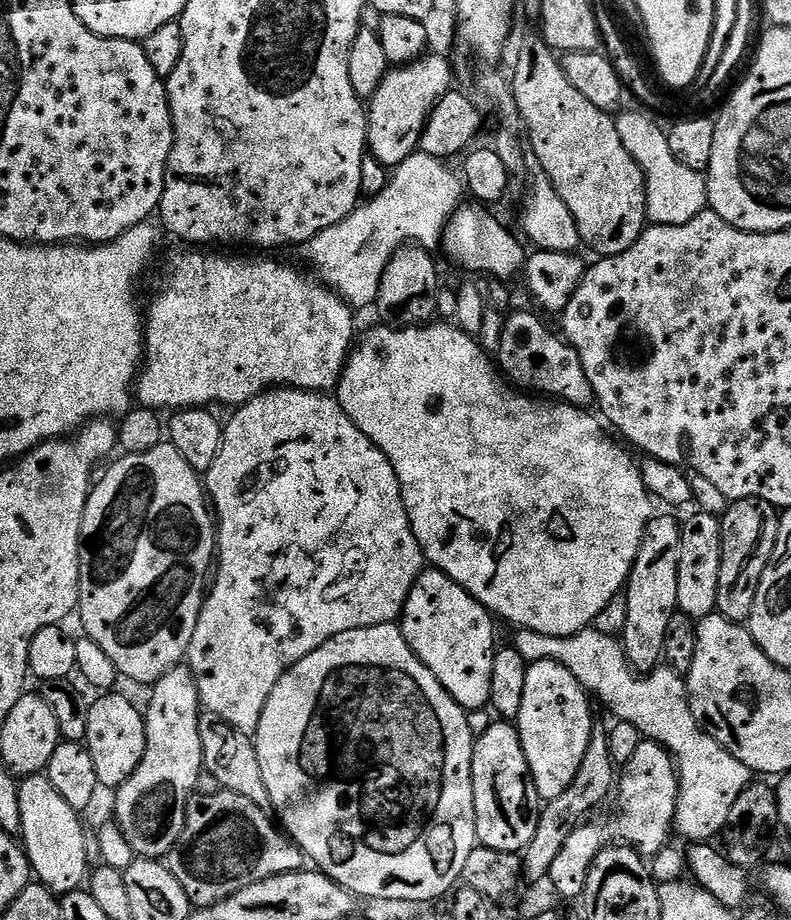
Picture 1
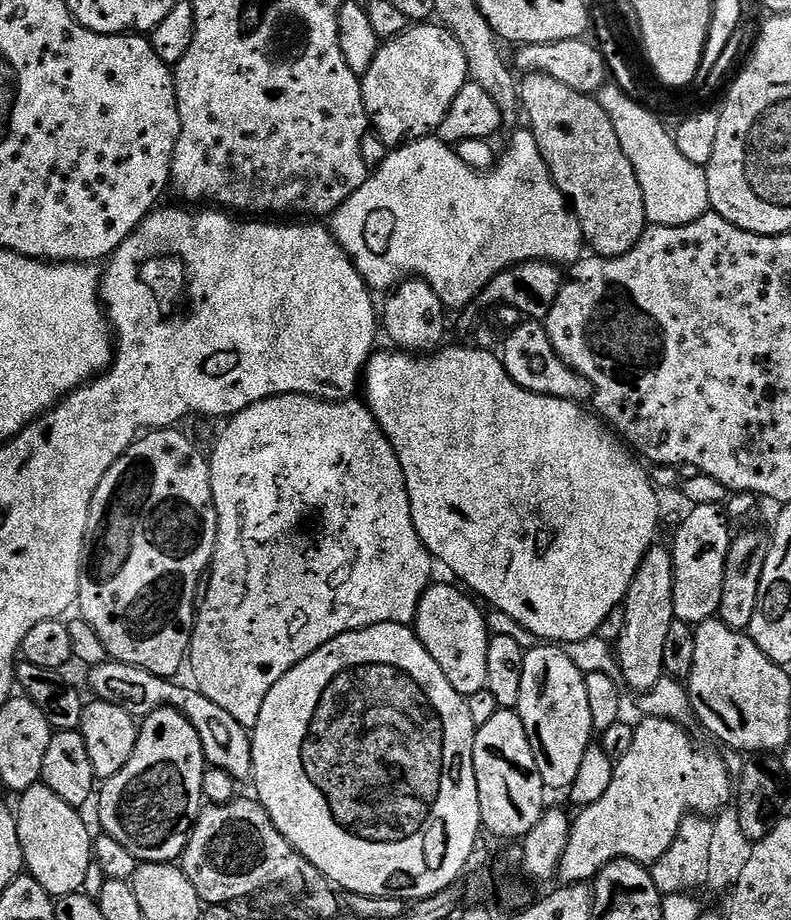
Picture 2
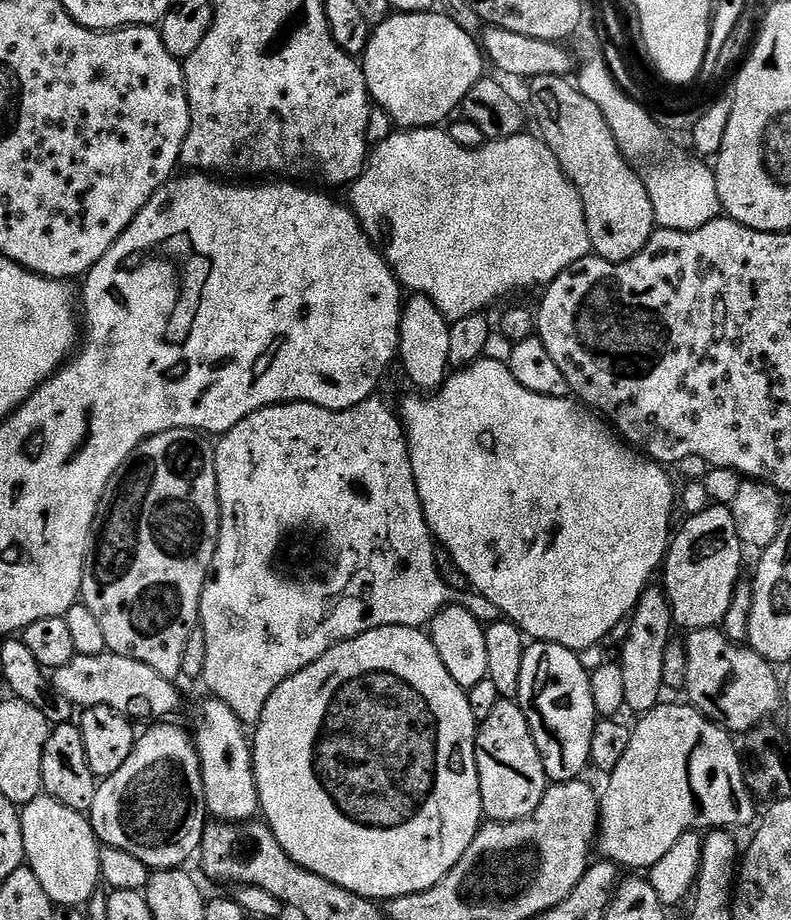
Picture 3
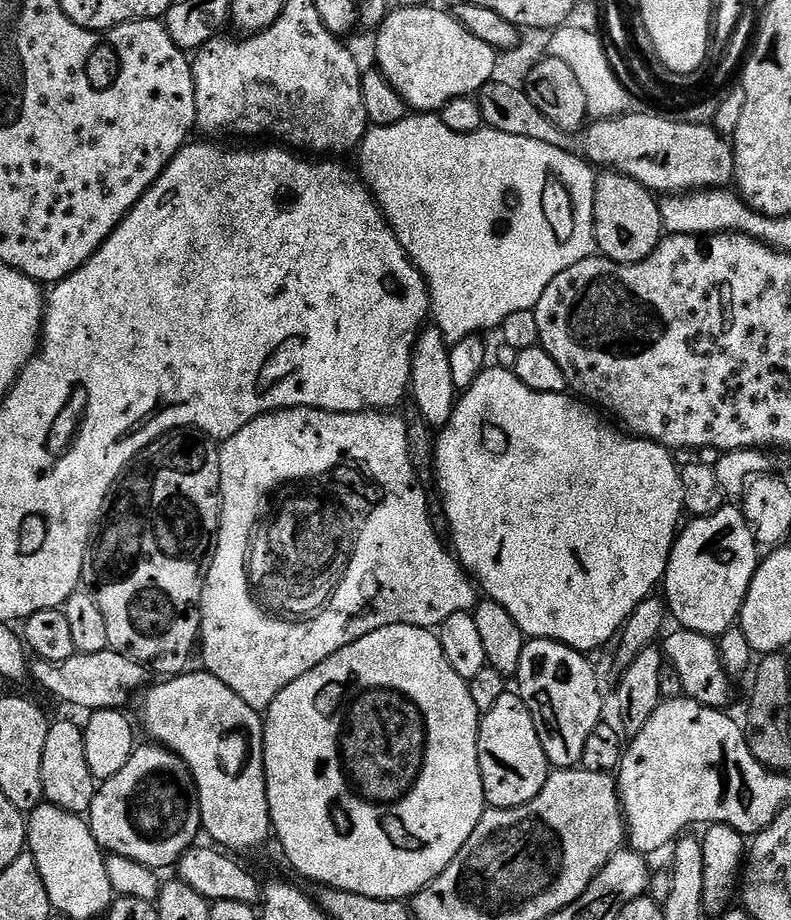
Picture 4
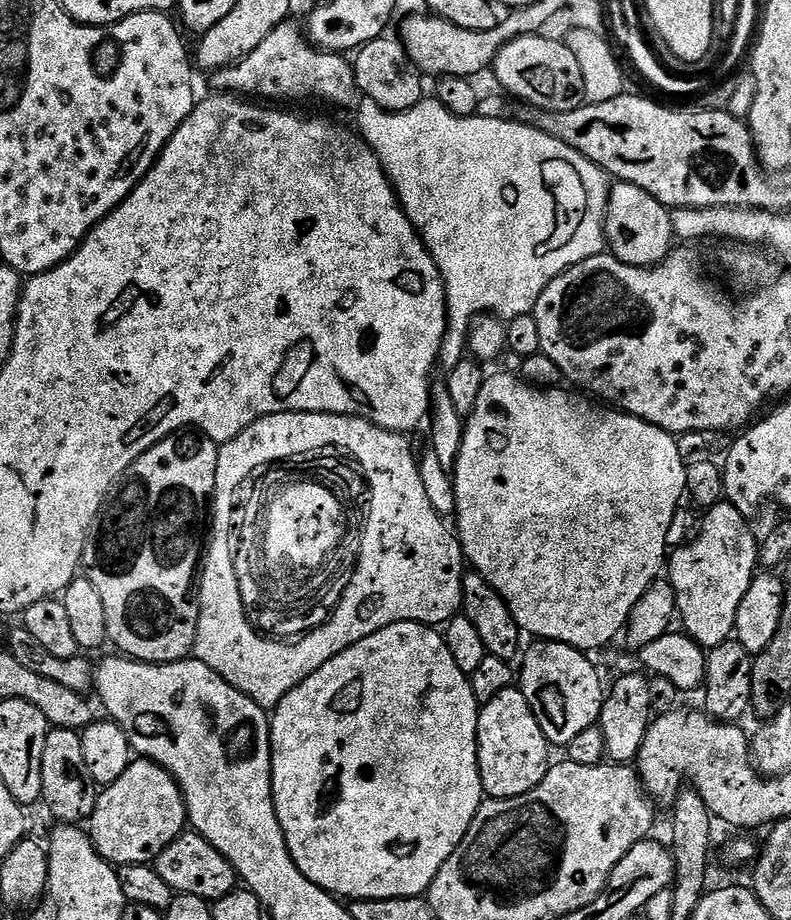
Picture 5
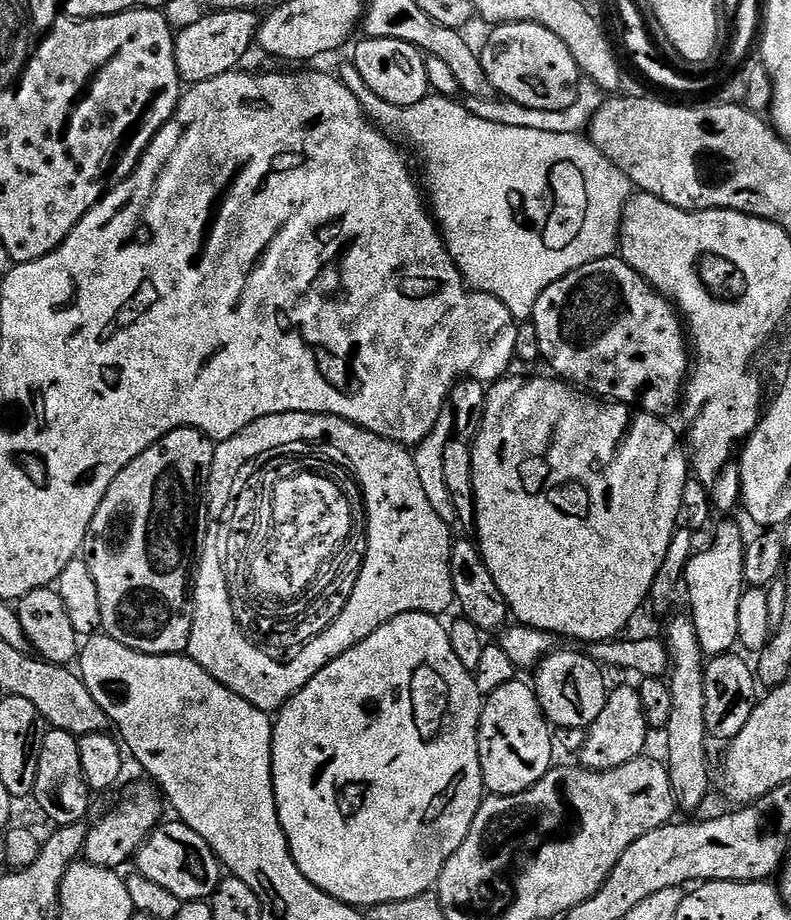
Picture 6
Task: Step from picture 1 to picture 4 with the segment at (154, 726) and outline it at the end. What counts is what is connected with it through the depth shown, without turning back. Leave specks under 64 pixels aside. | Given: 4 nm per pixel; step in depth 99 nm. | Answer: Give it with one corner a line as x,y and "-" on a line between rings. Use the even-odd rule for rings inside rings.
155,742
137,747
130,762
114,774
114,778
103,781
97,787
96,797
90,813
90,827
94,838
105,853
113,856
134,858
142,866
165,870
179,865
181,856
197,843
196,835
201,835
200,799
194,778
181,756

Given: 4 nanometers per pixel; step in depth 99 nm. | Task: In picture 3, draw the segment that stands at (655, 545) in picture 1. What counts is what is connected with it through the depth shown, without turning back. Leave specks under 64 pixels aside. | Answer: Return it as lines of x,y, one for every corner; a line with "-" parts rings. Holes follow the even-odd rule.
649,586
644,589
626,625
628,636
623,640
622,647
618,652
620,654
618,663
624,681
624,708
627,711
636,712
635,714
643,714
661,703
660,692
665,691
662,682
662,662
666,655
666,646
674,636
672,607
668,605
668,596
663,587

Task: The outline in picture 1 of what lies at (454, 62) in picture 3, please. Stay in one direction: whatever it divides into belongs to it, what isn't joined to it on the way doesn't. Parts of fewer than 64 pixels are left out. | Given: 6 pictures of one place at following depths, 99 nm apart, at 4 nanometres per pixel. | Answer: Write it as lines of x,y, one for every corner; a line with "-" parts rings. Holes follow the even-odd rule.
431,54
408,65
391,69
368,102
367,151
384,167
392,170
415,155
433,106
453,84
451,61

